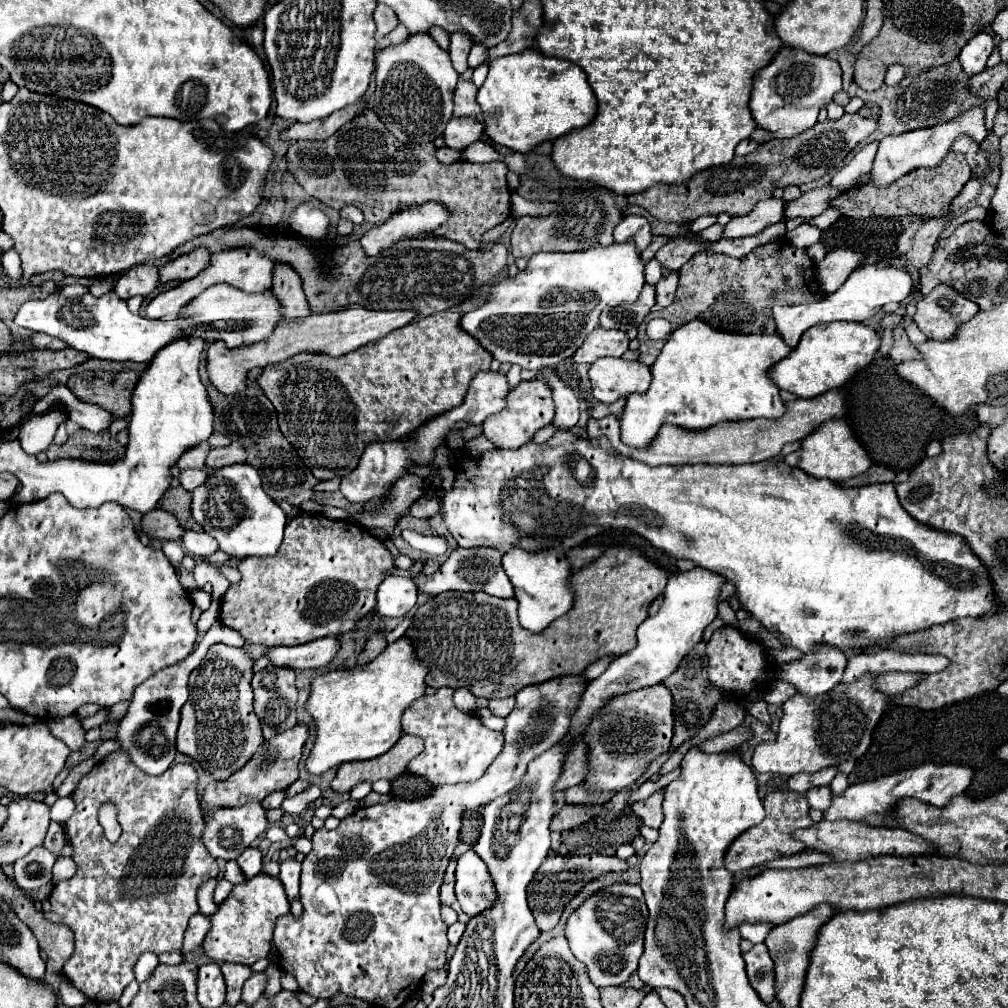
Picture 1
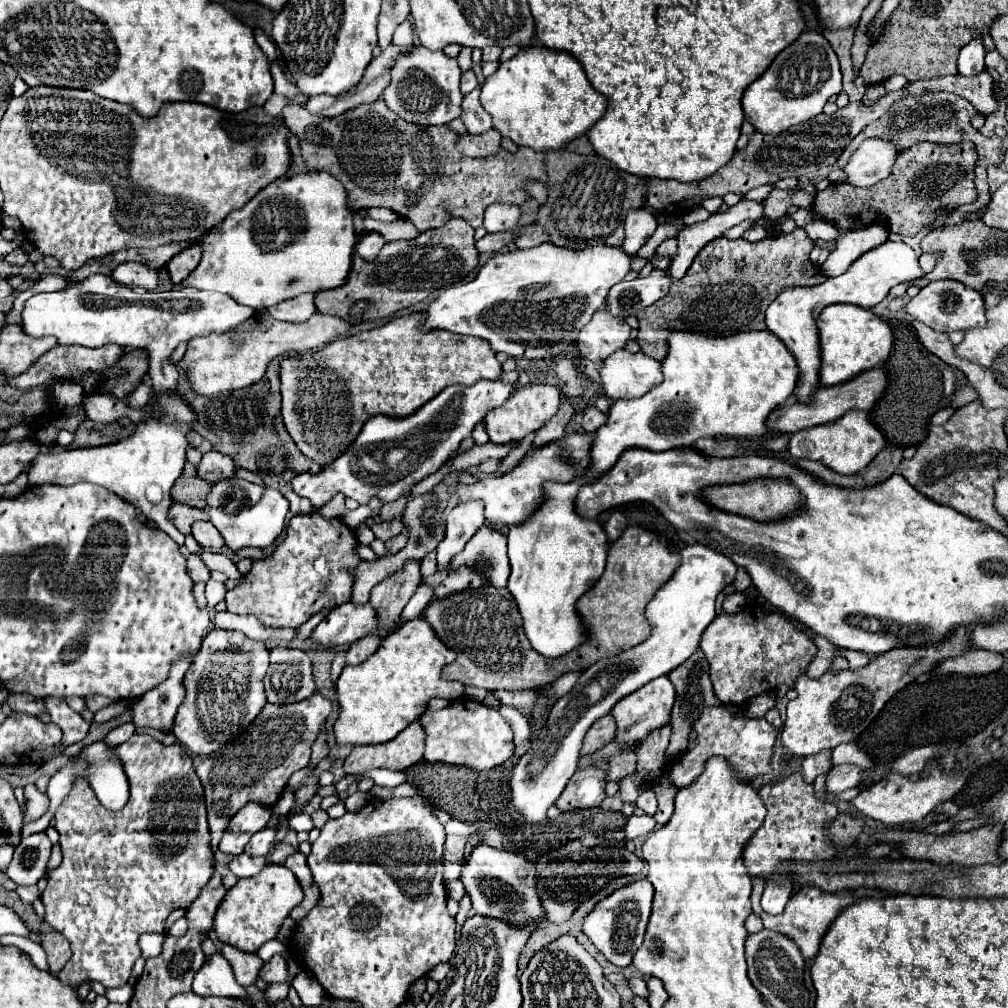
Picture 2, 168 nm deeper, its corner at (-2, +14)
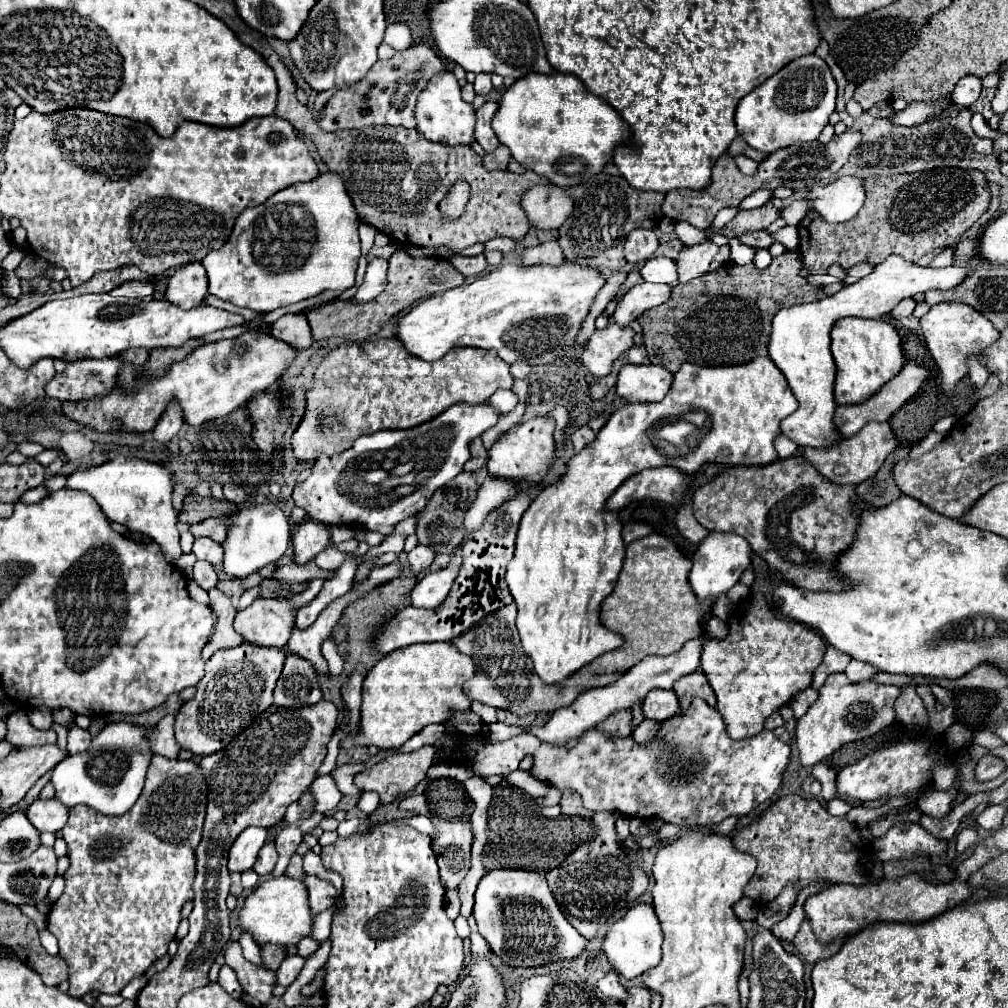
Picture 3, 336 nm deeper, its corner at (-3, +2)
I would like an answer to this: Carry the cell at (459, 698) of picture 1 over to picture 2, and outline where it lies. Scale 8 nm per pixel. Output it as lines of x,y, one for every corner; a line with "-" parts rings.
415,618
405,622
395,634
381,642
381,650
363,664
345,666
337,680
339,718
335,722
337,744
381,744
395,738
411,722
415,722
429,706
431,698
457,700
463,696
461,682
441,678
441,668
453,662
457,654
437,638
429,622

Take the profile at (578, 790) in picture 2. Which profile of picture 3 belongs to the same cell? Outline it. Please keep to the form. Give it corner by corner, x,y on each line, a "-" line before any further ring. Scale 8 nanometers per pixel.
564,790
560,806
562,806
562,814
566,814
566,816
572,816
572,814
578,814
578,816
584,816
584,818
592,816
592,810
584,808
580,794
574,792
574,790

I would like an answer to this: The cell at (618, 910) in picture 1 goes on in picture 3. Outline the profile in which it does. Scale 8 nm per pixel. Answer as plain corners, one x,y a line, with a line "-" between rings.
634,904
628,912
610,926
608,934
602,940
602,952
608,958
612,970
616,970
624,978
636,978
656,966
660,962
660,946
662,946
662,930
656,918
652,904

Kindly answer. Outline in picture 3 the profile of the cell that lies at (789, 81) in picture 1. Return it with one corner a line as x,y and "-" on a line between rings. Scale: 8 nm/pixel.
816,54
800,56
740,100
736,108
736,128
752,148
772,154
796,142
816,140
822,128
828,124
834,104
836,82
826,62

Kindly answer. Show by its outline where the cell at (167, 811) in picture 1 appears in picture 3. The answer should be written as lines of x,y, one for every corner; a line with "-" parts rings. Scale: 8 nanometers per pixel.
152,754
144,790
132,810
122,818
106,818
82,804
68,810
62,838
68,844
70,868
64,874
64,894
52,904
48,914
48,930
58,938
60,956
70,966
70,996
82,998
92,990
120,994
132,978
142,976
166,954
180,924
180,908
194,898
196,848
202,838
206,794
206,780
198,764

